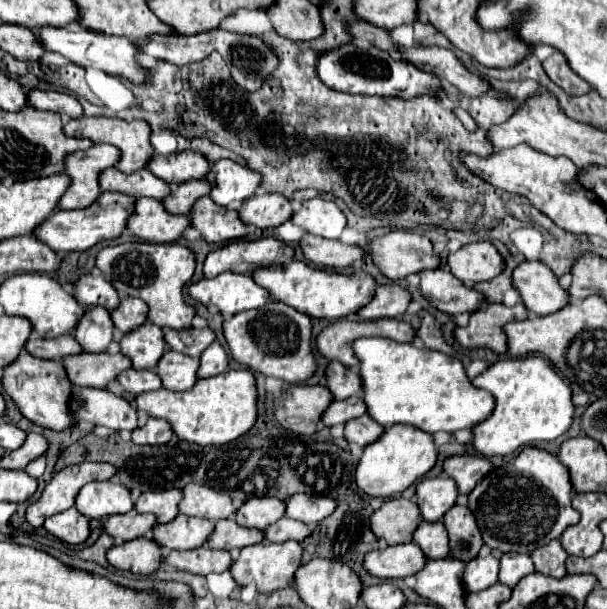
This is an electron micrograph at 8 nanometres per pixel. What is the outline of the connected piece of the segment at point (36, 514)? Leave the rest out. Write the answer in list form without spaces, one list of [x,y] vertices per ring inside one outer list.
[[[82,462],[60,470],[42,492],[42,498],[26,510],[26,520],[34,528],[40,528],[46,518],[72,508],[84,484],[110,480],[116,474],[118,474],[118,468],[104,462]]]

